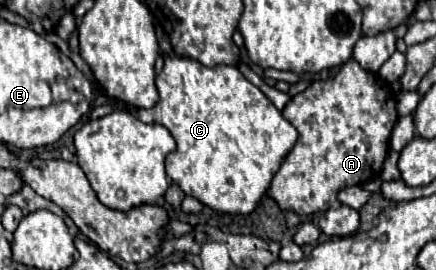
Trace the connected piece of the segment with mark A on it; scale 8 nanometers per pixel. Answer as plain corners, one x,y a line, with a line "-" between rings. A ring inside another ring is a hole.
355,59
343,63
335,77
313,81
283,109
283,117
299,131
299,139
273,177
269,197
285,211
311,215
337,207
339,189
379,177
387,141
399,117
395,103
397,95
391,85
361,69

